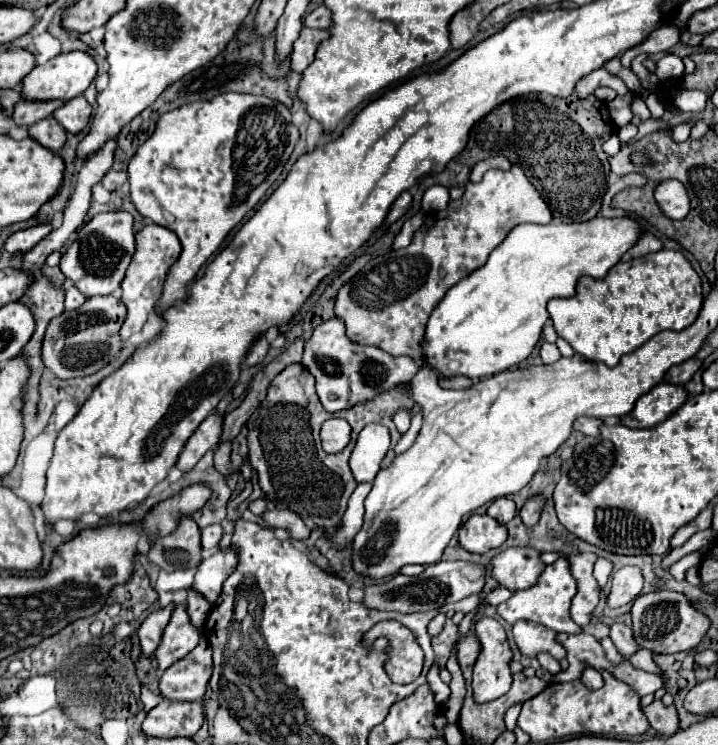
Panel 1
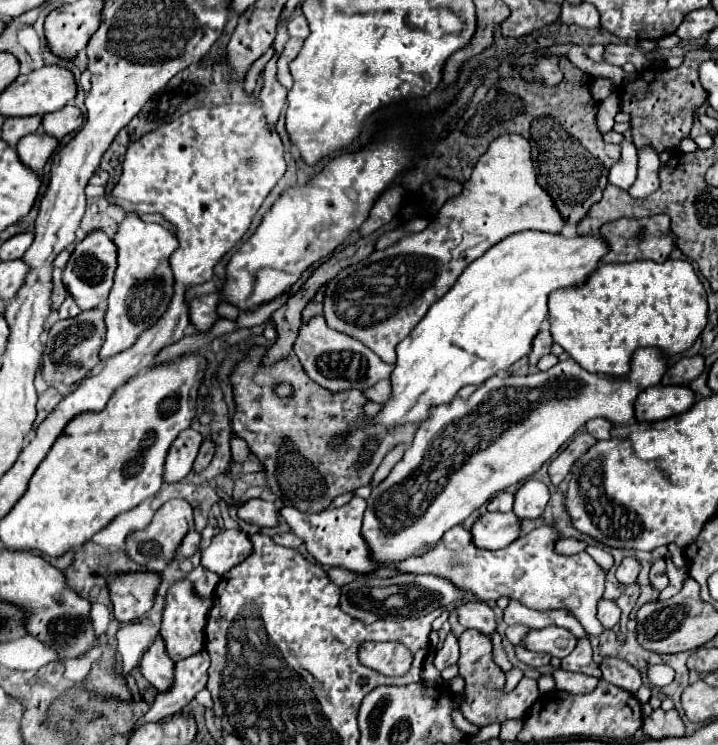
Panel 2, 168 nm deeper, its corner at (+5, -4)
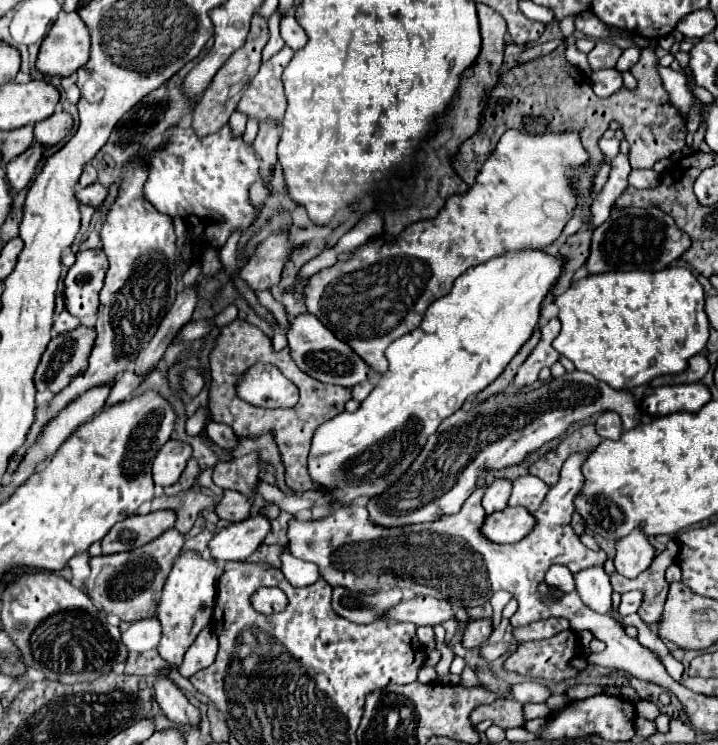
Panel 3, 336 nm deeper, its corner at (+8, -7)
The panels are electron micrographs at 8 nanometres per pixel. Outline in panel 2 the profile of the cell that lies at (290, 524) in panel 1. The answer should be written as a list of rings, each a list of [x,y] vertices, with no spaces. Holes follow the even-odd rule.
[[[249,499],[237,511],[239,519],[259,527],[275,527],[279,523],[277,515],[279,515],[279,509],[273,503],[263,499]]]

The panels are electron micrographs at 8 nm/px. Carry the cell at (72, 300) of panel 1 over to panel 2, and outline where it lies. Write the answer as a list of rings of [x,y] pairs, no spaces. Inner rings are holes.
[[[67,297],[65,301],[63,301],[63,305],[59,307],[59,319],[69,319],[69,317],[77,317],[81,311],[79,311],[79,307],[75,305],[75,301],[73,301],[73,297]]]

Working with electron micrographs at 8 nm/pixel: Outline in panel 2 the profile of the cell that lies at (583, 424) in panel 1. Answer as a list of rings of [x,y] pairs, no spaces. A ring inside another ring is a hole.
[[[597,417],[597,419],[591,419],[587,421],[587,431],[595,437],[595,439],[611,439],[611,429],[613,429],[613,423],[605,417]]]

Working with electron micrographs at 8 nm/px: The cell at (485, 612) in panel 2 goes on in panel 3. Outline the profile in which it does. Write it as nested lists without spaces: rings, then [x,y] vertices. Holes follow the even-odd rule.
[[[414,596],[410,600],[402,600],[398,606],[388,610],[386,618],[412,622],[416,626],[436,626],[446,620],[456,620],[456,614],[446,600],[438,600],[432,596]]]

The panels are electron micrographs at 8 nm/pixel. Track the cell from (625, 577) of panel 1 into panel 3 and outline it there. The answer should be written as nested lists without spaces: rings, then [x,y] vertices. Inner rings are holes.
[[[634,530],[630,536],[618,540],[614,558],[618,574],[626,578],[636,578],[650,566],[652,560],[654,560],[654,548],[640,530]]]

